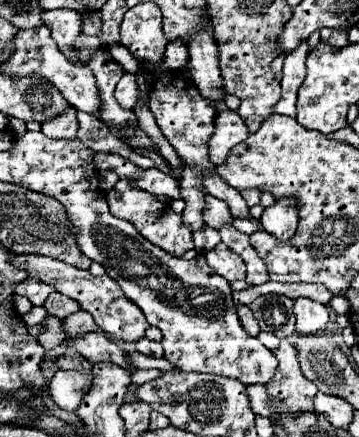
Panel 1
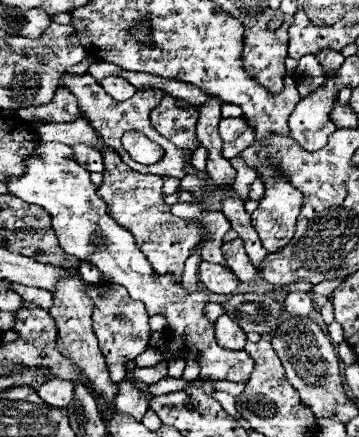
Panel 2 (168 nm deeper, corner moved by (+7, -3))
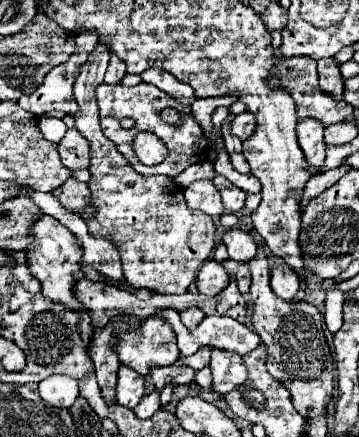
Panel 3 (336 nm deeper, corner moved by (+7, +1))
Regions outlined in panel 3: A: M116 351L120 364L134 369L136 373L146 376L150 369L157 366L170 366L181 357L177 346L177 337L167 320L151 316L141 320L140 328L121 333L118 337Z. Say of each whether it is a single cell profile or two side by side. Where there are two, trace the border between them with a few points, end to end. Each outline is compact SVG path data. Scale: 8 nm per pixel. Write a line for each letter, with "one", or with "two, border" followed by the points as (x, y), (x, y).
A: one

